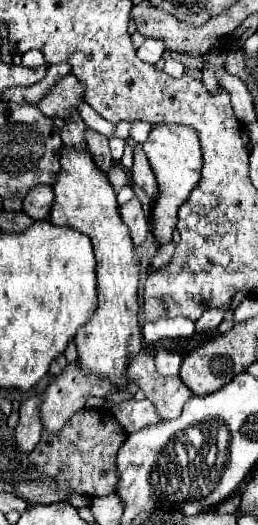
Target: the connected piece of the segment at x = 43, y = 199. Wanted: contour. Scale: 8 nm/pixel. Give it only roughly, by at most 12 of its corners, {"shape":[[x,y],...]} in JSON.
{"shape":[[50,185],[32,187],[30,195],[40,207],[52,207]]}

